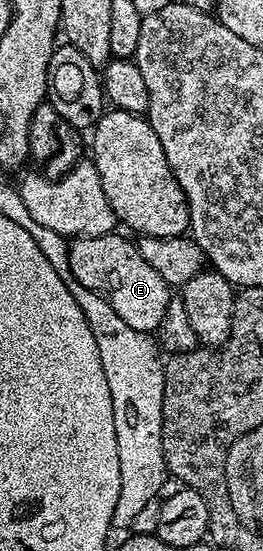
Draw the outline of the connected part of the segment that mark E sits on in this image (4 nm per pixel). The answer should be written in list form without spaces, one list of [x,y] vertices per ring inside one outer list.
[[[114,231],[98,237],[72,238],[69,241],[69,272],[72,280],[111,303],[111,307],[115,307],[115,315],[119,315],[119,319],[123,319],[127,327],[152,334],[159,327],[159,323],[163,323],[163,311],[167,311],[167,303],[171,299],[171,286],[165,282],[163,275],[156,273],[155,267],[143,263],[143,255],[139,255],[136,244],[119,234],[120,232]]]

